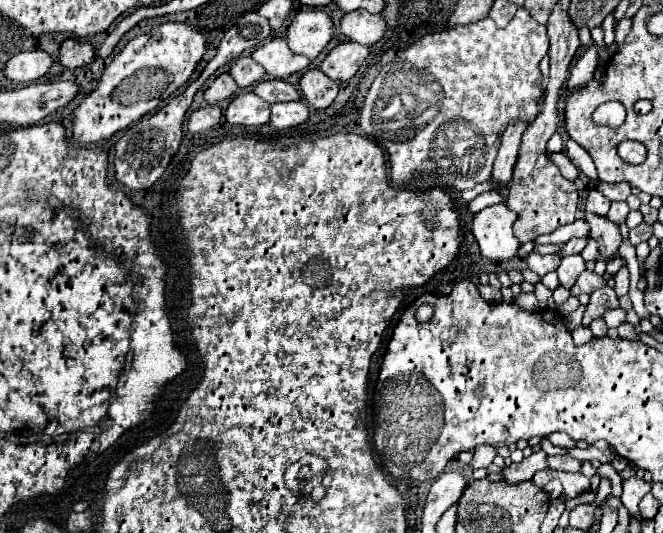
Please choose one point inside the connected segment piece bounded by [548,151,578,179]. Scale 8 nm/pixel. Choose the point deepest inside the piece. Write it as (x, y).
(567, 168)

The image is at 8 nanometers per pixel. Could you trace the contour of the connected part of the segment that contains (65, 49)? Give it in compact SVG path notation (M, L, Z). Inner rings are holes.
M66 39L66 41L60 45L58 61L60 61L64 67L74 69L74 67L82 67L82 65L90 63L94 55L96 55L96 51L94 51L92 45L80 43L80 41L76 41L76 39Z

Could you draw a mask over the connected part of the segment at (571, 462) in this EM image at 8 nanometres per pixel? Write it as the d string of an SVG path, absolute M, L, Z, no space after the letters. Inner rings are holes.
M552 455L546 457L546 463L550 469L560 469L560 471L580 471L580 461L570 457L570 455Z

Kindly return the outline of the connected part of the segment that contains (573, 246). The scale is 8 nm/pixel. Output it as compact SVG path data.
M584 237L584 239L570 239L570 241L564 245L564 249L558 251L558 255L560 255L560 257L566 257L566 255L572 255L572 253L580 253L584 247L586 247L586 237Z

